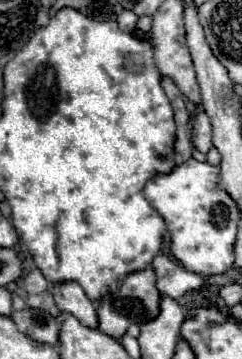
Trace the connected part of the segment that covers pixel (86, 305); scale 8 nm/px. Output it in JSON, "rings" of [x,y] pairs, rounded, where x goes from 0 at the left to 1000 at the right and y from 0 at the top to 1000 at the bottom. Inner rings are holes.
{"rings":[[[236,786],[219,797],[219,830],[252,869],[285,869],[351,908],[401,914],[393,847],[360,830],[360,819],[318,786]]]}

